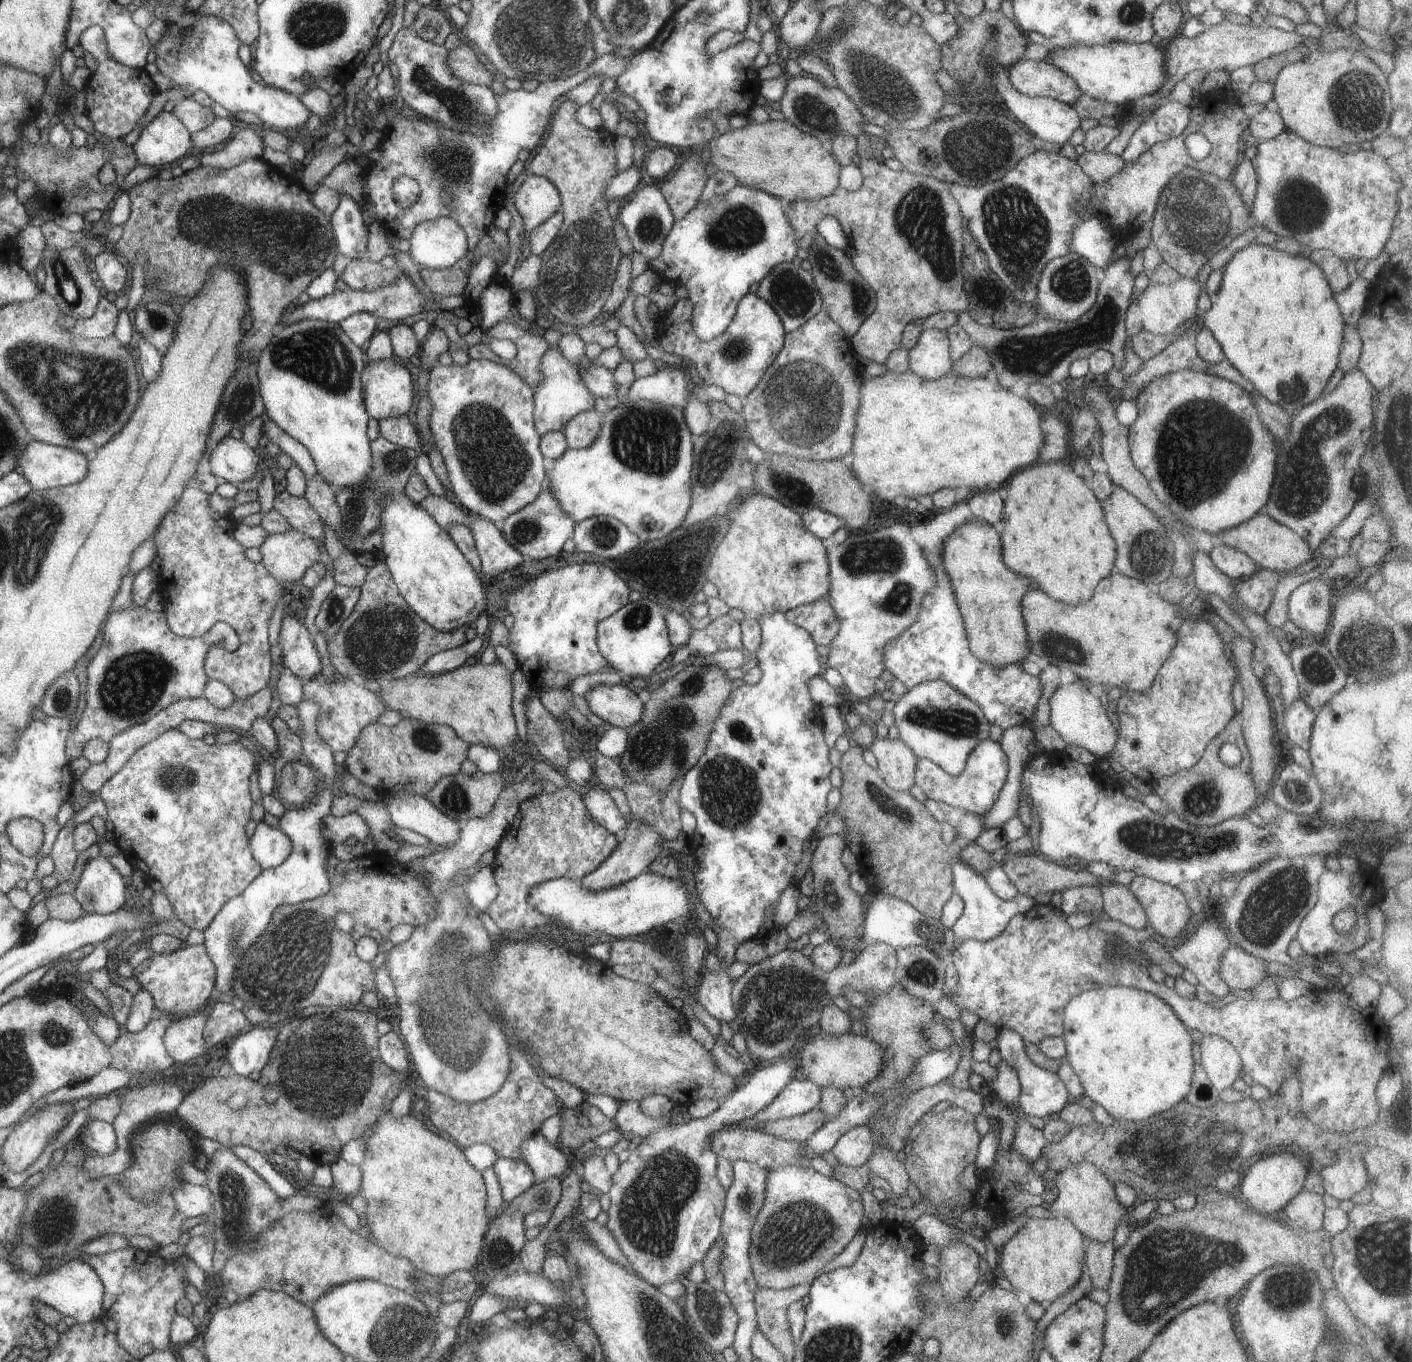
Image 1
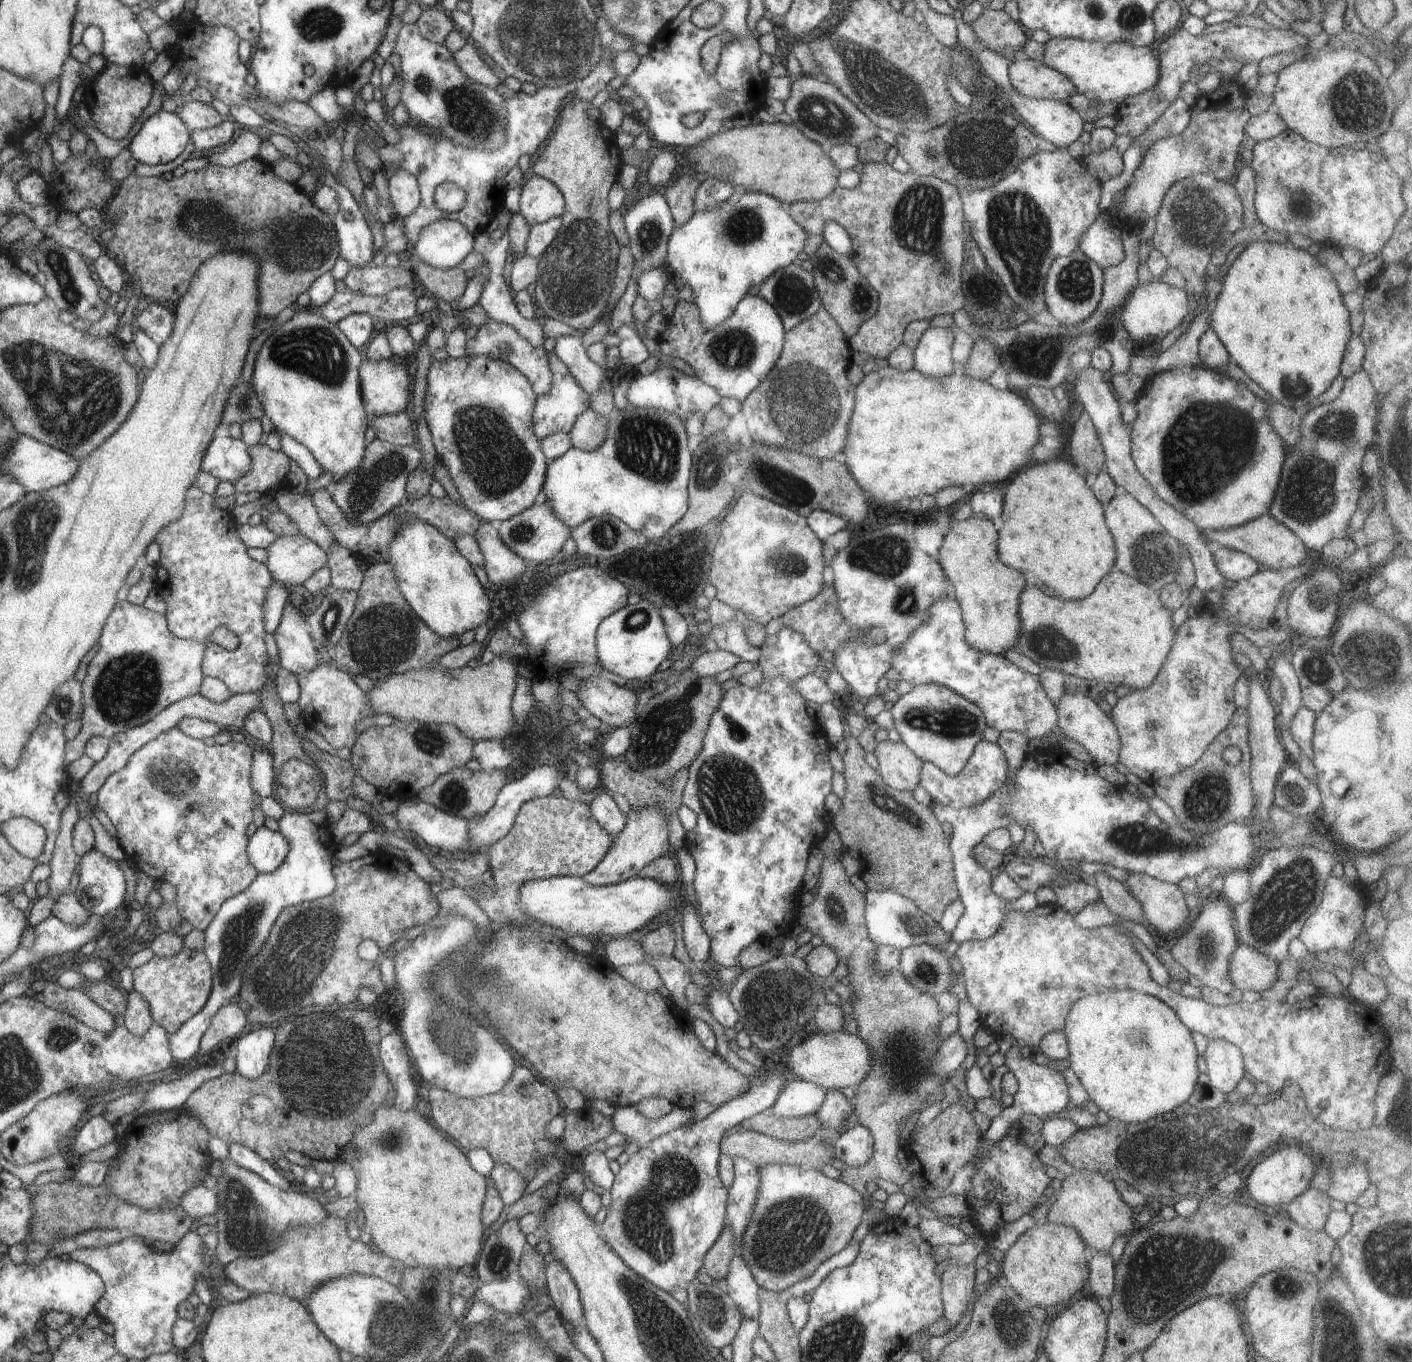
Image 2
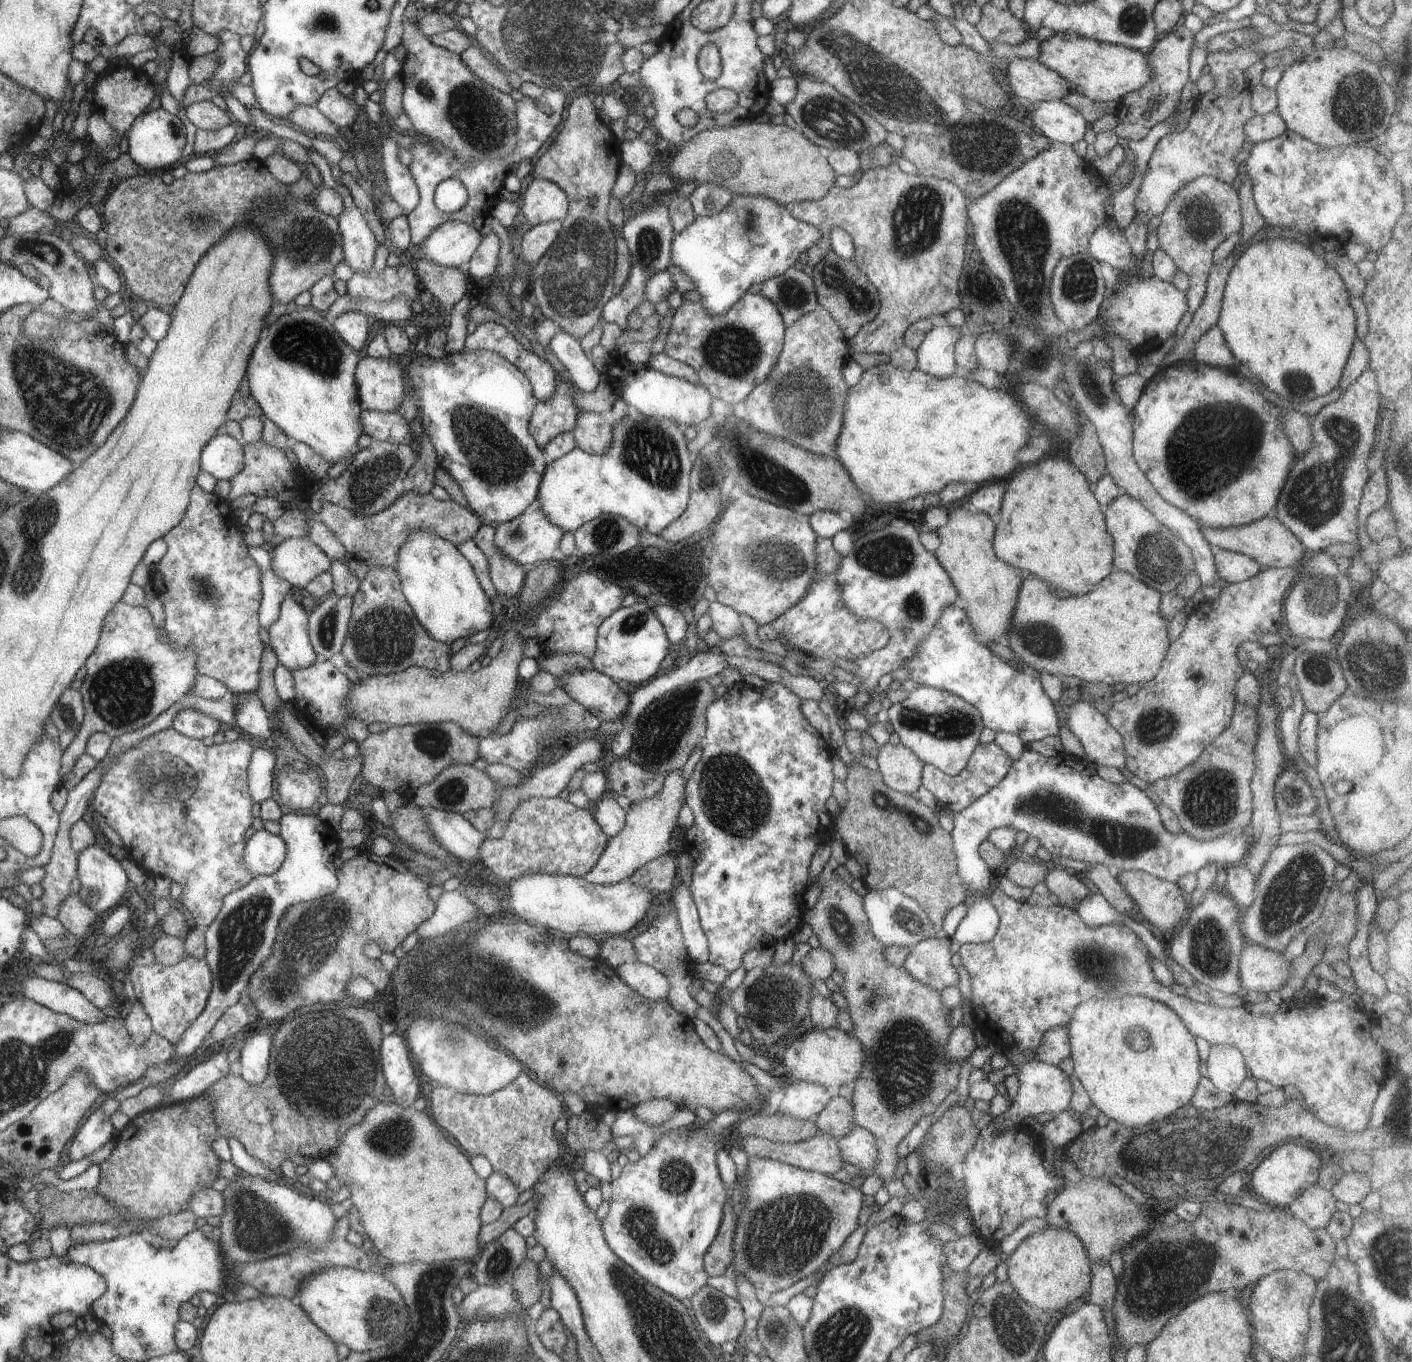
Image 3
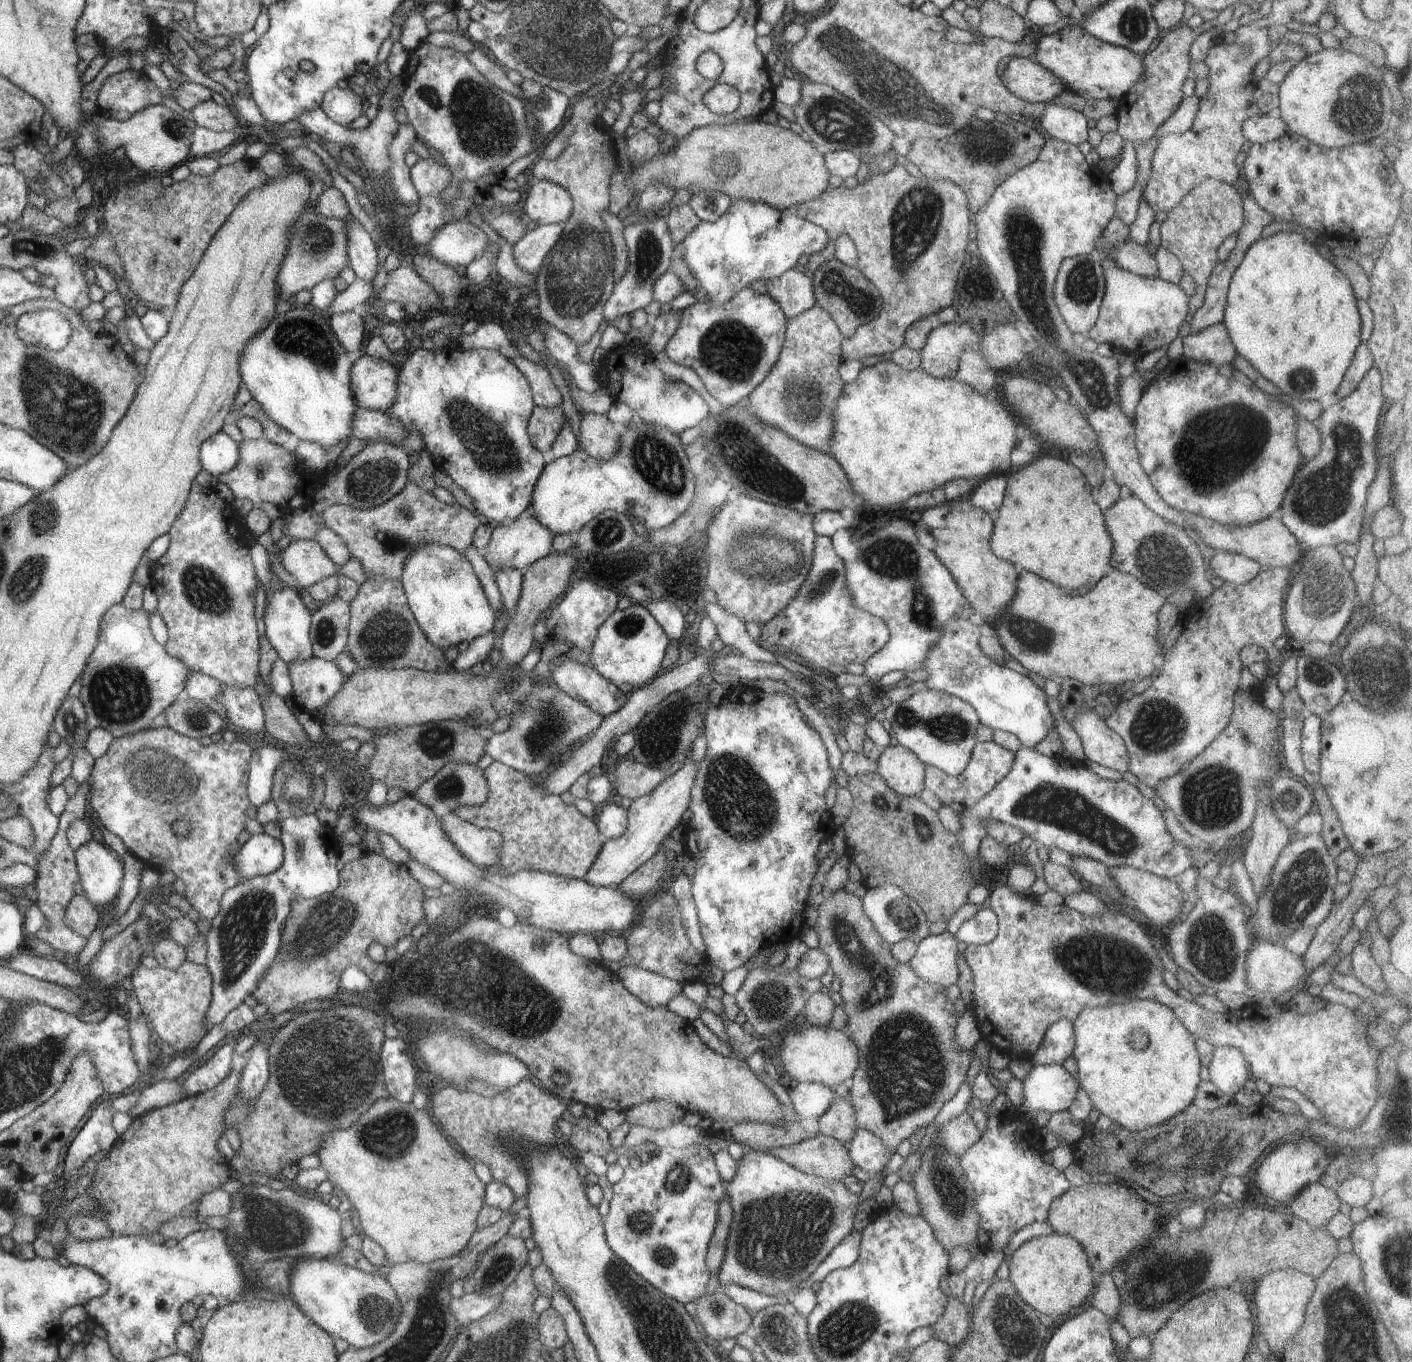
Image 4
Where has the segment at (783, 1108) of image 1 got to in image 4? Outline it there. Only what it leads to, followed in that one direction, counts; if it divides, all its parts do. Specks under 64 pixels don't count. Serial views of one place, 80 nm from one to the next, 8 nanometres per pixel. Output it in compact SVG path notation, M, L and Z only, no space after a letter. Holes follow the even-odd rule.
M797 1083L788 1090L800 1119L820 1118L837 1097L828 1085L820 1083Z

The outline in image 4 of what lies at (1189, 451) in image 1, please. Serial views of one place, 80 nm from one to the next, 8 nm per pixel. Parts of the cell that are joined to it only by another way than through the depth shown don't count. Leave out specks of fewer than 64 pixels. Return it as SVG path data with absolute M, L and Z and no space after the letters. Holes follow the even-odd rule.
M1184 358L1170 362L1144 387L1134 413L1132 423L1135 428L1135 446L1139 454L1141 467L1162 497L1162 500L1168 506L1181 511L1183 514L1199 514L1207 519L1232 526L1254 524L1268 517L1278 515L1286 492L1292 486L1297 472L1306 462L1297 445L1297 421L1300 414L1293 407L1293 403L1287 405L1278 397L1265 393L1233 365L1222 365L1221 367L1208 364L1191 365Z

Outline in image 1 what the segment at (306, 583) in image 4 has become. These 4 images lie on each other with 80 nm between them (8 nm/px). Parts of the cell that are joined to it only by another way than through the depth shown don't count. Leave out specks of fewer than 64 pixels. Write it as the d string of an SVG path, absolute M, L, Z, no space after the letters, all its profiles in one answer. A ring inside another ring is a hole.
M296 530L269 534L260 544L261 564L280 583L300 582L308 568L320 561L320 548L311 537Z

